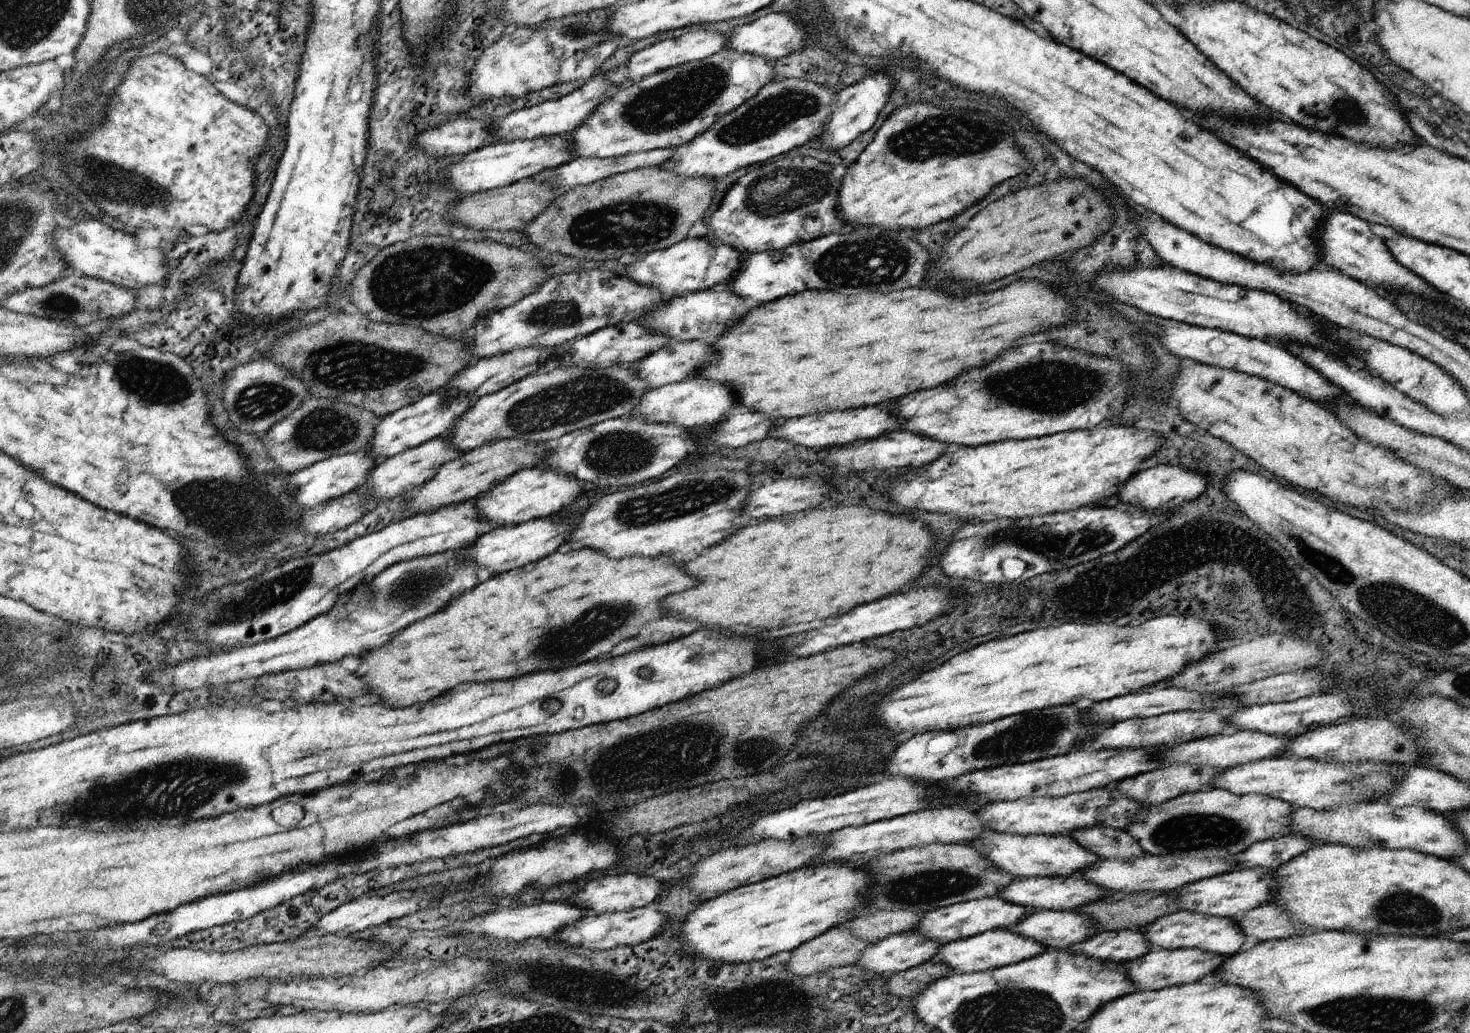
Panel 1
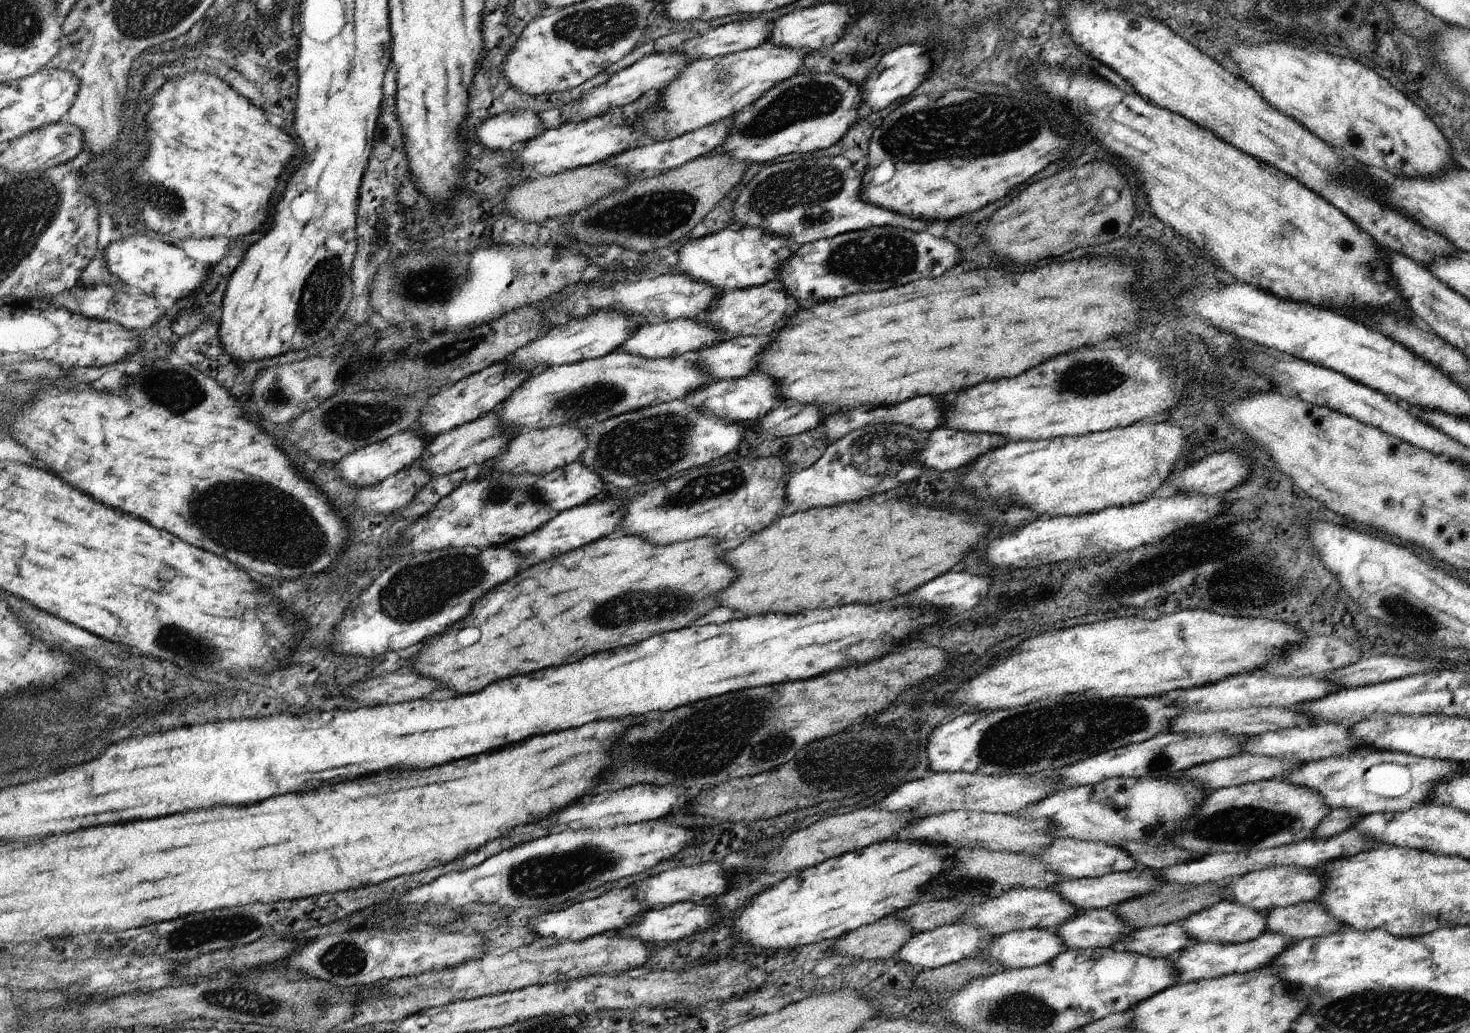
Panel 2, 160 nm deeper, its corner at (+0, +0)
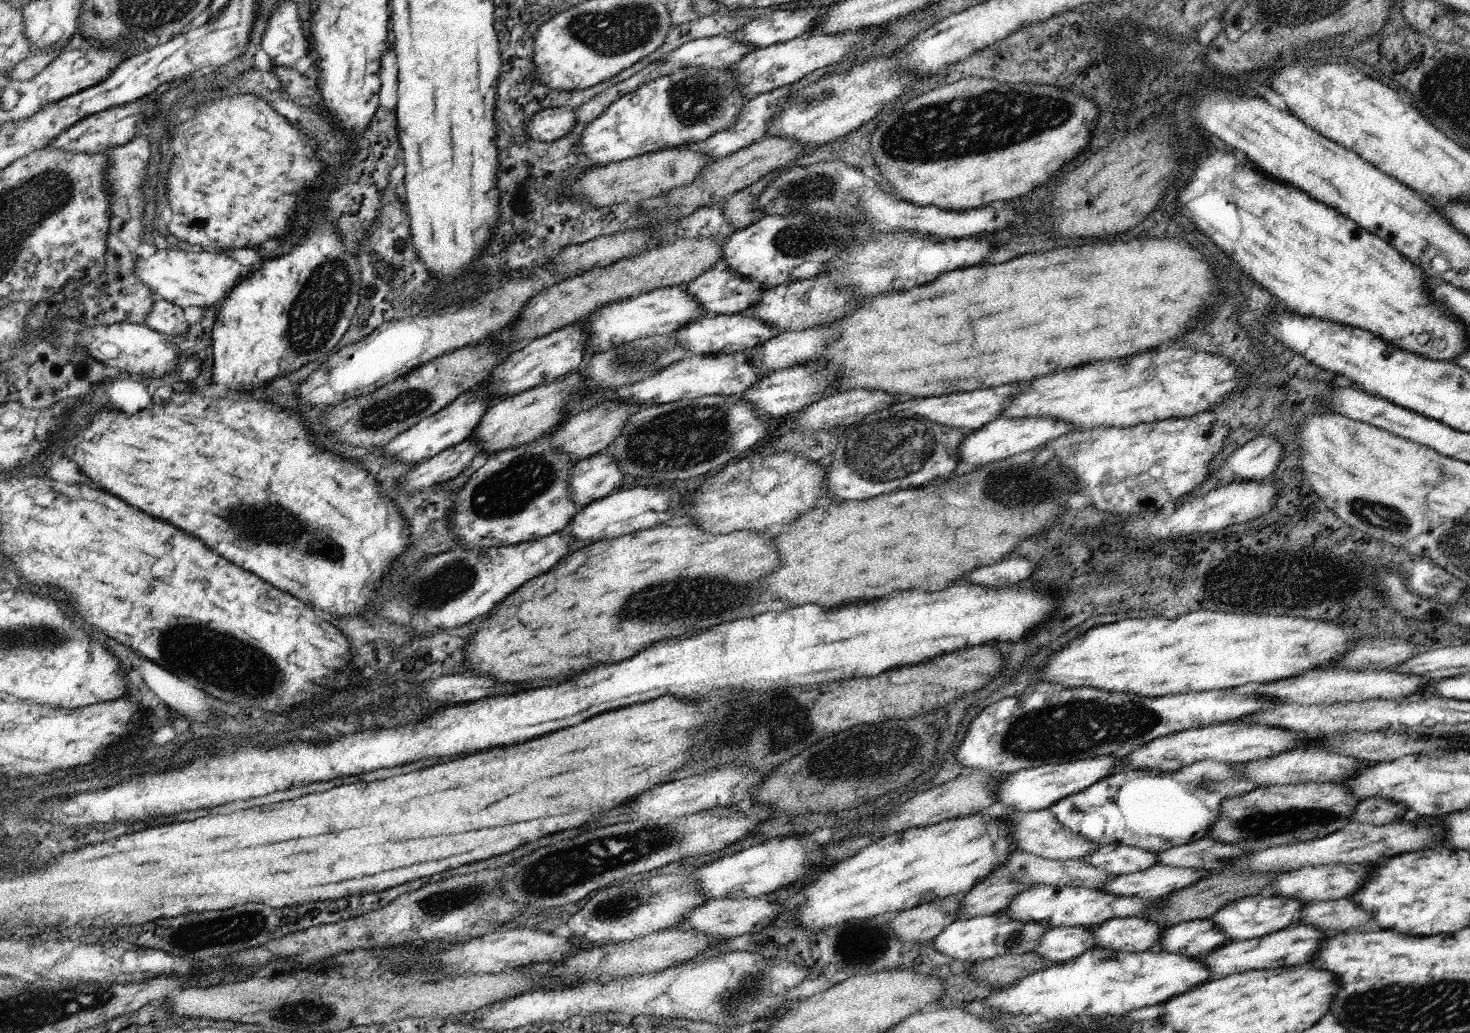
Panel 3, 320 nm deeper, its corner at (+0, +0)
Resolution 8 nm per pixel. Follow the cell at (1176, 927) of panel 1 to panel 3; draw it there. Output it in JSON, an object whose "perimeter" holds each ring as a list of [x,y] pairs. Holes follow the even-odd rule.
{"perimeter":[[[1251,895],[1236,901],[1227,903],[1220,908],[1211,918],[1212,923],[1219,927],[1224,935],[1231,941],[1244,941],[1252,938],[1277,932],[1278,930],[1297,924],[1300,918],[1300,910],[1305,904],[1301,904],[1297,899],[1285,898],[1281,895]]]}

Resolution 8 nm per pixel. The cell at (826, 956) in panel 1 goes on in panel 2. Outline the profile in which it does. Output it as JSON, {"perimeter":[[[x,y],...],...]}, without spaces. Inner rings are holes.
{"perimeter":[[[891,913],[875,924],[849,931],[845,938],[833,943],[833,948],[839,950],[839,954],[861,957],[861,960],[893,959],[913,934],[917,932],[896,913]]]}

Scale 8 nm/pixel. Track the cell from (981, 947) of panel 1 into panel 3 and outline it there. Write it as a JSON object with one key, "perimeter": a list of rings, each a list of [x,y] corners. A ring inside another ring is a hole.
{"perimeter":[[[1058,926],[1046,929],[1040,939],[1036,941],[1036,946],[1028,952],[1032,953],[1035,951],[1043,958],[1046,958],[1046,960],[1052,960],[1055,964],[1060,964],[1065,961],[1077,959],[1079,955],[1082,955],[1086,950],[1092,949],[1095,946],[1097,946],[1097,940],[1094,937],[1092,929]]]}

